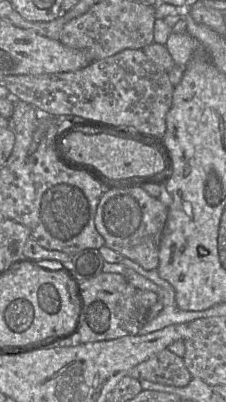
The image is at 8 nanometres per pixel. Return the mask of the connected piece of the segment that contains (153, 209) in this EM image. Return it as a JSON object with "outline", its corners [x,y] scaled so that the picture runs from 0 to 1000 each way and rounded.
{"outline":[[[642,470],[460,473],[420,532],[420,562],[465,597],[465,612],[588,647],[646,672],[695,669],[704,659],[704,617],[721,570],[739,547],[743,515],[704,493],[664,488]]]}

